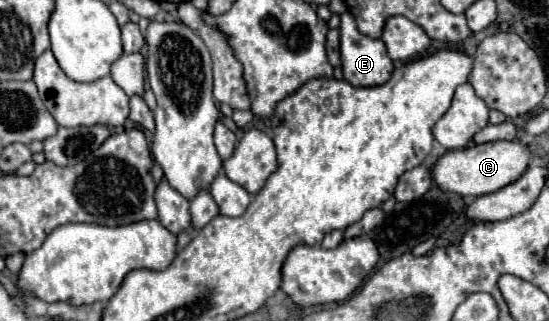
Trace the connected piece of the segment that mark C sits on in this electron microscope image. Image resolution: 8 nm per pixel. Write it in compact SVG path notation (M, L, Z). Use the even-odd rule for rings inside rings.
M489 142L441 154L431 166L431 172L435 184L443 192L453 192L459 196L483 196L515 182L525 172L529 158L531 150L519 142Z

